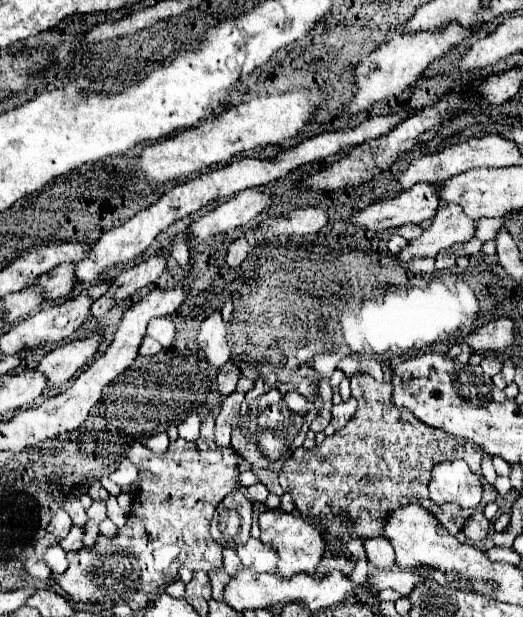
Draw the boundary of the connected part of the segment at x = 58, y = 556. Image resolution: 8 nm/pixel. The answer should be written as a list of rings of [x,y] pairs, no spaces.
[[[52,545],[46,555],[44,555],[44,561],[46,565],[52,569],[52,573],[62,573],[66,567],[68,567],[68,561],[66,561],[66,551],[60,547],[60,545]]]

